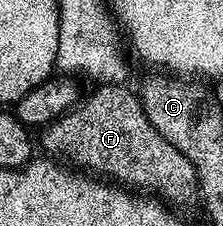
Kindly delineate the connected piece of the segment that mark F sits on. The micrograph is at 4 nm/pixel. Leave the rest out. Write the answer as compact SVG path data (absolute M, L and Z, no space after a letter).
M116 81L96 86L92 95L84 94L70 111L46 124L41 131L43 147L48 151L44 152L56 160L70 161L92 176L106 176L124 188L150 193L176 208L194 199L196 202L200 192L193 161L153 129L142 98L123 85Z

